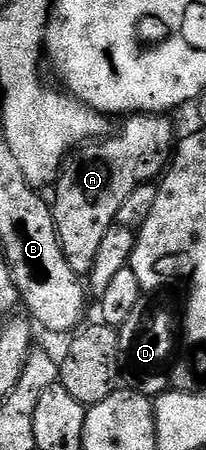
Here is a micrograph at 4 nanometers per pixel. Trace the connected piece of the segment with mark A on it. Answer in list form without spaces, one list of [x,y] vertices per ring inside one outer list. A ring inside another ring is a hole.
[[[164,114],[129,115],[120,128],[120,136],[112,134],[85,143],[65,156],[54,185],[54,215],[60,245],[76,273],[91,273],[98,246],[102,246],[106,230],[116,223],[125,196],[129,196],[137,184],[155,181],[165,171],[174,152],[172,124],[168,119]]]

